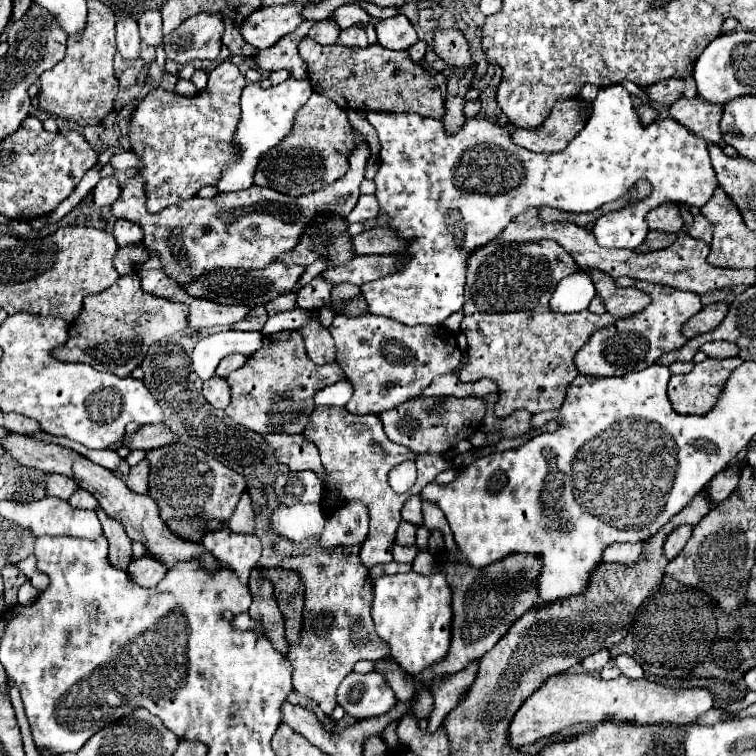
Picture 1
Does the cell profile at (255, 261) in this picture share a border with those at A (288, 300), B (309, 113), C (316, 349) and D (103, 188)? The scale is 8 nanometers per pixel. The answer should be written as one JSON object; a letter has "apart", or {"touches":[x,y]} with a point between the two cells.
{"A":"apart","B":{"touches":[314,191]},"C":"apart","D":{"touches":[118,196]}}

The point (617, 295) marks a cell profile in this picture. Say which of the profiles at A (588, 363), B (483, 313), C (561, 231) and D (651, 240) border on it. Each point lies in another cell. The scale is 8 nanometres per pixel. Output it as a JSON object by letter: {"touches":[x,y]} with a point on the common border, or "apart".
{"A":{"touches":[643,308]},"B":{"touches":[612,314]},"C":{"touches":[598,271]},"D":"apart"}

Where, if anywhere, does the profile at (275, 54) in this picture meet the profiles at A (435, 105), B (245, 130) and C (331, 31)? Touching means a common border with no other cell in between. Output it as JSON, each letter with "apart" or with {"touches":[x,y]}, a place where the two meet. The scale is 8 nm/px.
{"A":{"touches":[302,58]},"B":{"touches":[299,78]},"C":{"touches":[310,28]}}

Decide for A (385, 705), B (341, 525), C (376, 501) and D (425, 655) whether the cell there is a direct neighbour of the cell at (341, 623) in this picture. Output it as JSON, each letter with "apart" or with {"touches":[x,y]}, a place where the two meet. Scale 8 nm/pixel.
{"A":{"touches":[339,684]},"B":{"touches":[336,547]},"C":{"touches":[360,559]},"D":{"touches":[373,620]}}

